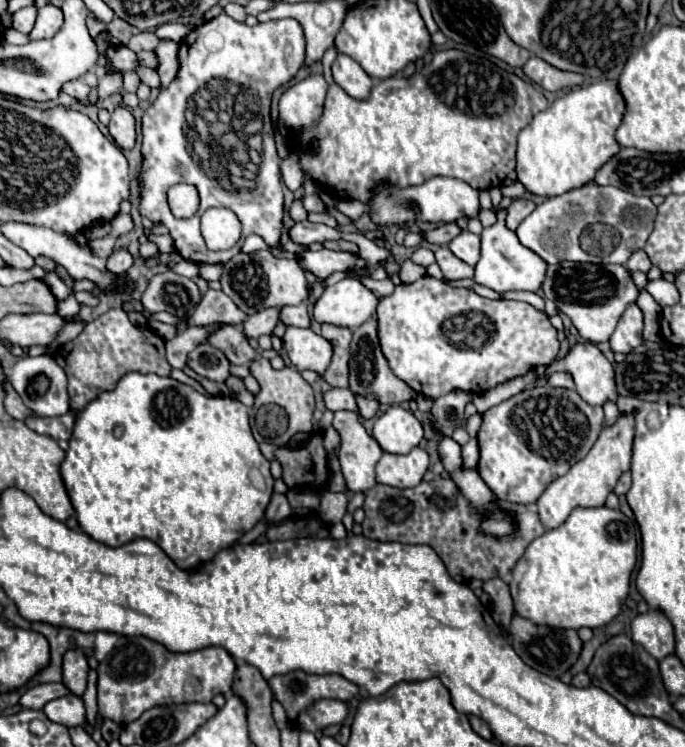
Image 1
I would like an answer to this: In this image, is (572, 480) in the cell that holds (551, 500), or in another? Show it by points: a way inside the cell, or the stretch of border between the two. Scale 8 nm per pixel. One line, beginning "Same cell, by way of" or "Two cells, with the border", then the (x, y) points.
Same cell, by way of (560, 499)

